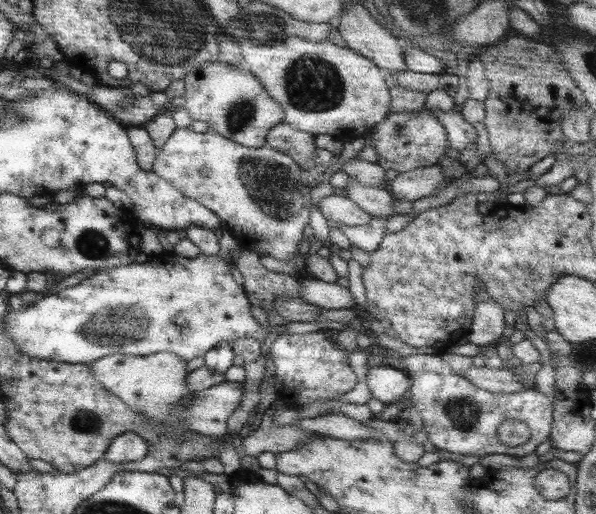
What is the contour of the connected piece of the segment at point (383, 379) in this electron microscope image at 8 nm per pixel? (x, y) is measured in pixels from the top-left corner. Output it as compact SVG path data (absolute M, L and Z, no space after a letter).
M394 363L390 366L372 366L366 374L366 381L375 400L386 406L399 400L409 390L411 379Z

